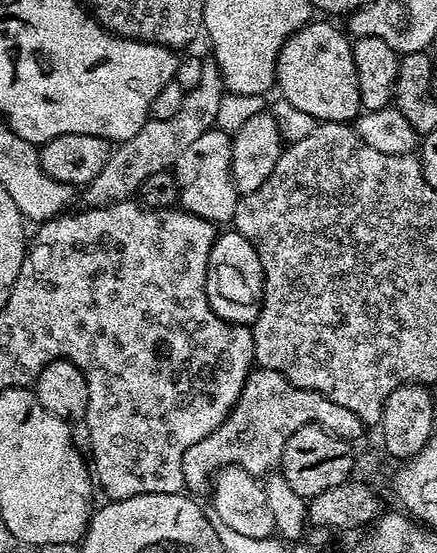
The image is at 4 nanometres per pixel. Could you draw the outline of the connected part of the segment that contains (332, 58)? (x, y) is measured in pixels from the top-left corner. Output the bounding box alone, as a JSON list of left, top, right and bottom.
[275,19,362,122]

